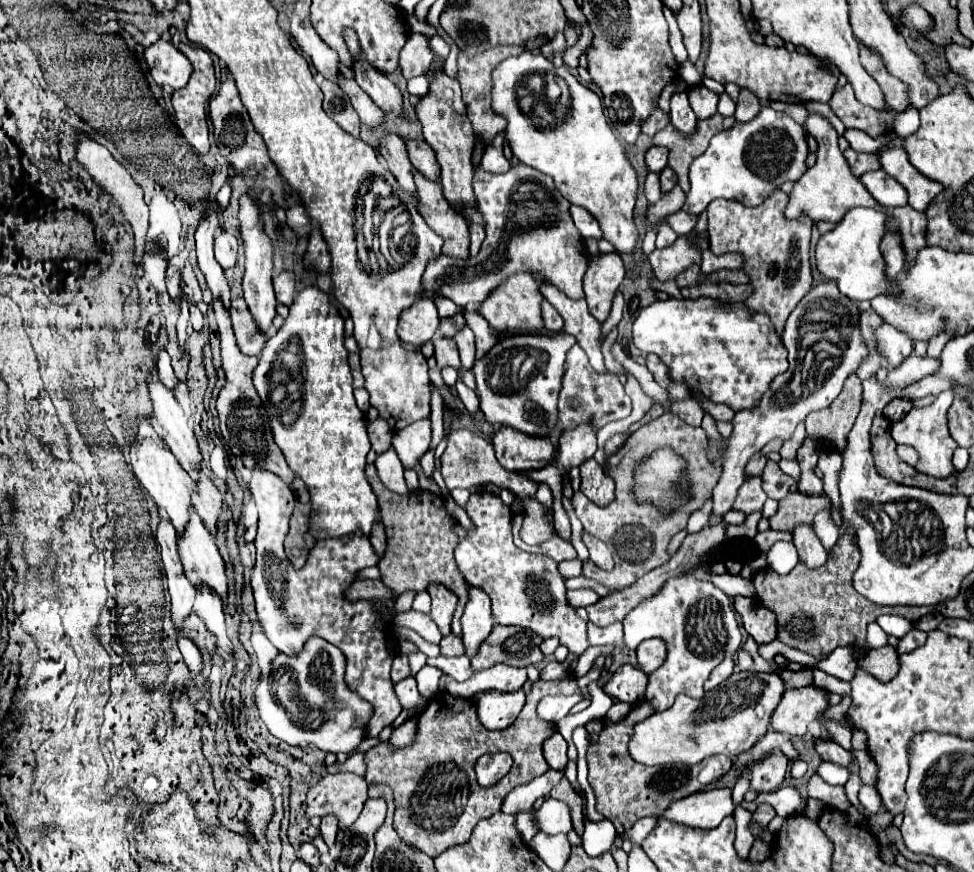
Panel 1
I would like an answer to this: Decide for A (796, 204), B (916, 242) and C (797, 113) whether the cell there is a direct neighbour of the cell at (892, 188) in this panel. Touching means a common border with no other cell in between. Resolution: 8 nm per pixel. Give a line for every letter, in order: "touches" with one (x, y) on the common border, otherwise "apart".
A: touches (872, 195)
B: touches (898, 206)
C: apart

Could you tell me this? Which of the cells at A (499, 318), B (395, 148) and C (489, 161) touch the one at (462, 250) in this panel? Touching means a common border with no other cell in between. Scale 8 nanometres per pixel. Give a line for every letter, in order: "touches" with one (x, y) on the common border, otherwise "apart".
A: apart
B: touches (413, 181)
C: apart

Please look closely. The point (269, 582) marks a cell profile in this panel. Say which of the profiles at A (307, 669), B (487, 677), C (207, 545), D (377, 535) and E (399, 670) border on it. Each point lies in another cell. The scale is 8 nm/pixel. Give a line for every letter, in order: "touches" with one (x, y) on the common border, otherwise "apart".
A: touches (343, 675)
B: apart
C: apart
D: touches (372, 547)
E: touches (390, 668)

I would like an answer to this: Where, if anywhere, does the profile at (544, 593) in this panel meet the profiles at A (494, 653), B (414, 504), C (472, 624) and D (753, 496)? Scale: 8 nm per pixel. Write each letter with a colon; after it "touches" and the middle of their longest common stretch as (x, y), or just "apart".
A: touches (522, 627)
B: touches (456, 563)
C: touches (488, 597)
D: apart

